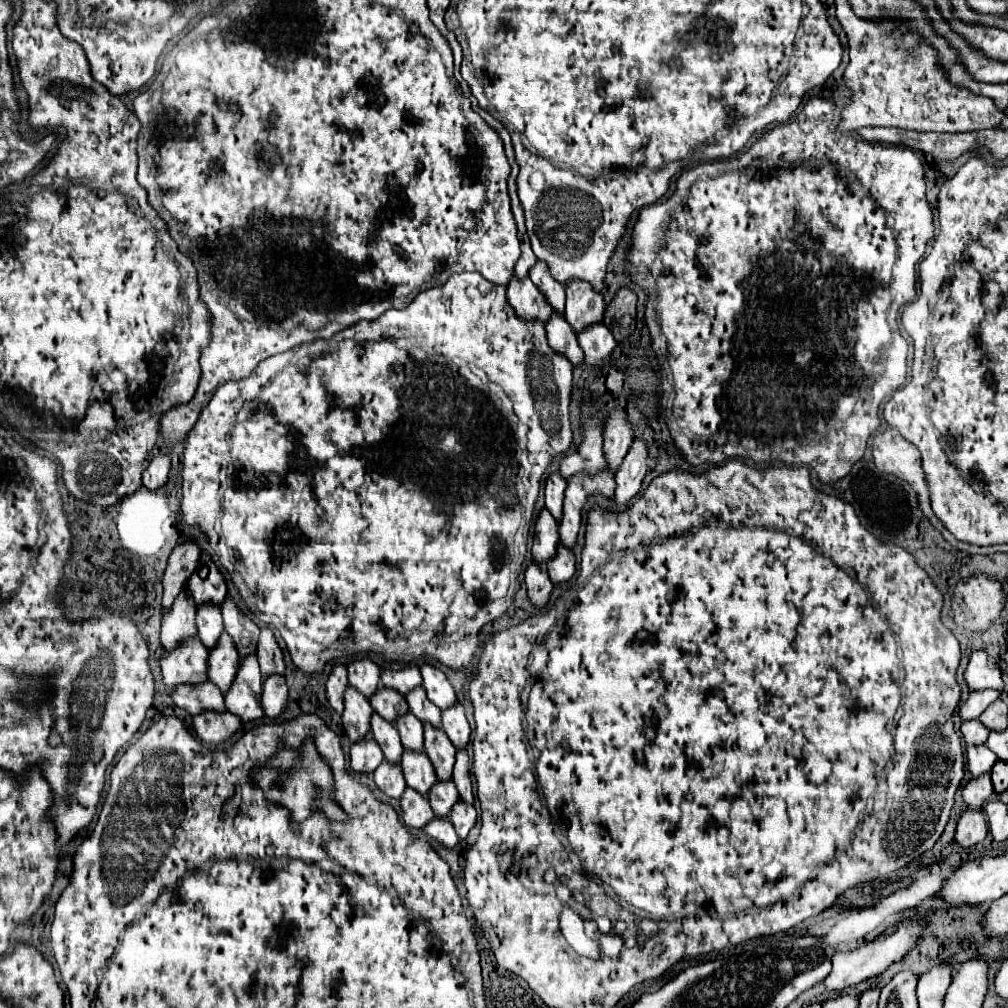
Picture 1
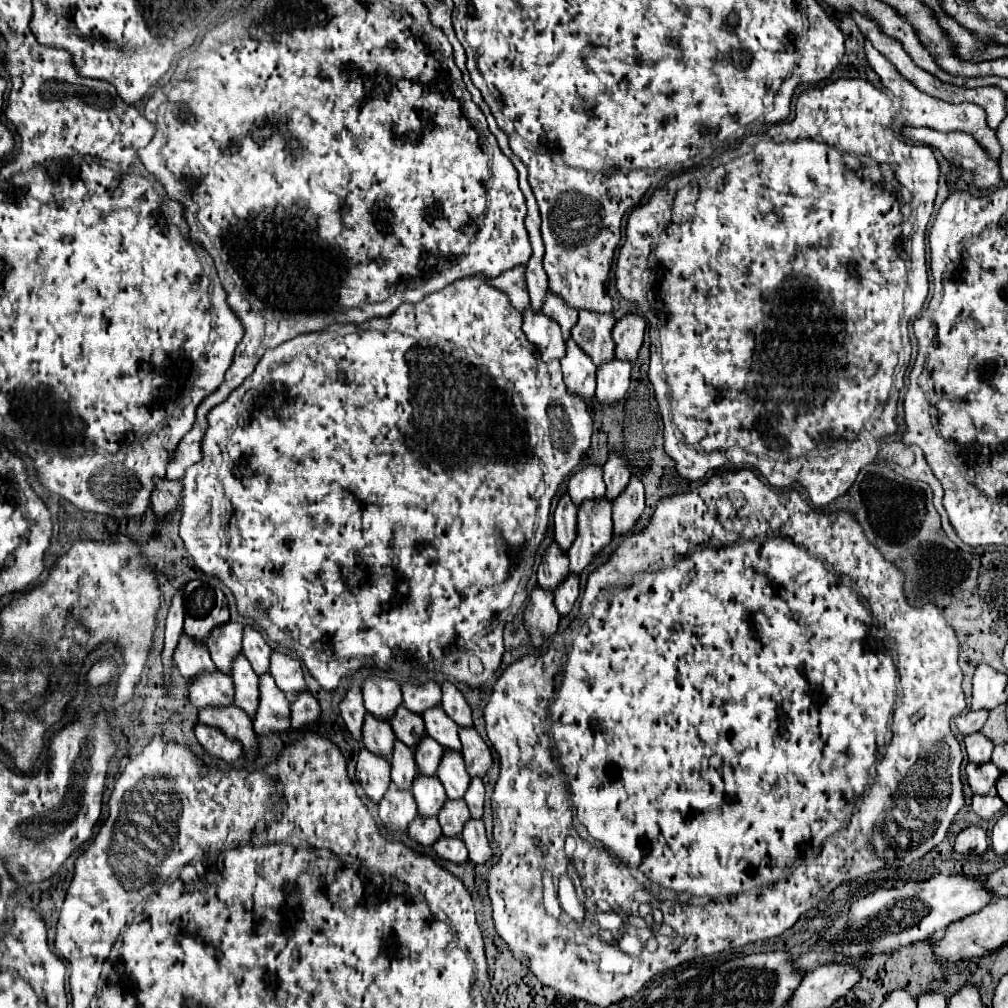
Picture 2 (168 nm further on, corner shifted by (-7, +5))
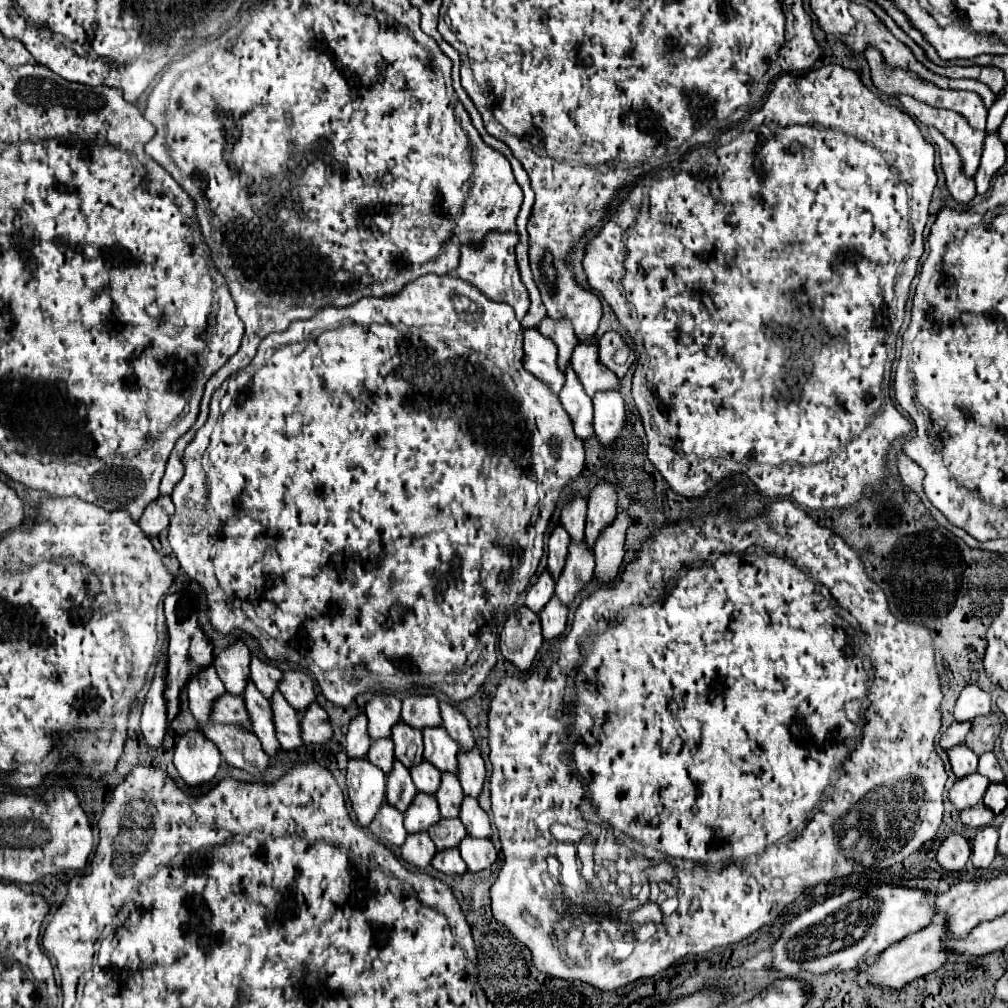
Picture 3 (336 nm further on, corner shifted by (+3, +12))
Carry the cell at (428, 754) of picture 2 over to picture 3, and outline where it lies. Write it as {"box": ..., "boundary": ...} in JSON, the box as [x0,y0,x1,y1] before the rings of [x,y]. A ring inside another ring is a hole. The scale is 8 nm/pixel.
{"box":[410,760,442,796],"boundary":[[[424,760],[422,764],[414,766],[414,768],[410,770],[410,774],[412,774],[412,780],[414,780],[418,792],[424,792],[424,794],[430,794],[430,796],[436,794],[442,774],[440,774],[432,764],[428,764],[428,762]]]}

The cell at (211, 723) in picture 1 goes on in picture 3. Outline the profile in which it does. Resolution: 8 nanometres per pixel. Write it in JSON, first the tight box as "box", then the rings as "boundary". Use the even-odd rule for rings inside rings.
{"box":[174,730,220,788],"boundary":[[[200,730],[186,732],[174,752],[174,766],[188,788],[208,784],[220,768],[220,752]]]}

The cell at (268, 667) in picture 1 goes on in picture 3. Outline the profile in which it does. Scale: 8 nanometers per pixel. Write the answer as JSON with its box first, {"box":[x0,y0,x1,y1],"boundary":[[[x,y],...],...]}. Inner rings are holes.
{"box":[280,670,316,712],"boundary":[[[300,670],[284,672],[284,680],[280,684],[280,692],[292,704],[292,708],[296,708],[298,712],[304,712],[310,704],[316,702],[312,676],[306,674],[306,672],[300,672]]]}

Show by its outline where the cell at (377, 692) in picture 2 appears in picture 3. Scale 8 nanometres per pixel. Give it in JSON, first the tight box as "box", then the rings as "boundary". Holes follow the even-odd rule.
{"box":[366,696,402,740],"boundary":[[[374,696],[366,704],[366,716],[368,716],[368,732],[372,740],[390,738],[392,728],[400,722],[400,708],[402,702],[396,696]]]}

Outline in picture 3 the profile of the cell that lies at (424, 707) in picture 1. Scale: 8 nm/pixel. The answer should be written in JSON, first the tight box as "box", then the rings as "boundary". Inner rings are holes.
{"box":[424,728,458,772],"boundary":[[[426,728],[424,732],[424,760],[434,764],[440,772],[458,772],[458,744],[448,732],[438,728]]]}

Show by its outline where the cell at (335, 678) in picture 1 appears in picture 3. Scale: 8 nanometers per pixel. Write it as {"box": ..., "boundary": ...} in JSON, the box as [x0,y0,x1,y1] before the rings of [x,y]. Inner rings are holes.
{"box":[346,714,372,758],"boundary":[[[364,714],[356,716],[350,722],[346,742],[348,742],[348,758],[366,758],[366,752],[370,750],[372,740],[366,730],[366,716]]]}

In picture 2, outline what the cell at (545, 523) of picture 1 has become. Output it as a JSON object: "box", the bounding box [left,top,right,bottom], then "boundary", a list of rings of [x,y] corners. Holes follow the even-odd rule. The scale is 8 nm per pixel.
{"box":[538,541,568,591],"boundary":[[[552,541],[542,555],[542,563],[538,567],[538,583],[540,587],[554,591],[554,587],[566,575],[568,575],[568,555],[566,551],[560,551],[560,547],[556,547],[556,543]]]}

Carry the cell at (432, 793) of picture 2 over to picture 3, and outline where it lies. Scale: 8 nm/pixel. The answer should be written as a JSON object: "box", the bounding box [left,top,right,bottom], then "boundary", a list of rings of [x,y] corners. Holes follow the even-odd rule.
{"box":[404,792,440,834],"boundary":[[[418,792],[412,806],[404,814],[404,826],[408,834],[426,832],[430,826],[438,824],[438,820],[440,820],[440,812],[434,796],[426,796],[422,792]]]}

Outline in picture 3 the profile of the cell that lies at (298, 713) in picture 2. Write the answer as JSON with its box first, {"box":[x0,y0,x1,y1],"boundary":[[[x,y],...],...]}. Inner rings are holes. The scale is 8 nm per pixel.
{"box":[300,704,334,746],"boundary":[[[312,704],[302,714],[300,724],[302,724],[302,738],[304,738],[306,746],[328,744],[334,736],[334,730],[330,726],[330,718],[318,704]]]}

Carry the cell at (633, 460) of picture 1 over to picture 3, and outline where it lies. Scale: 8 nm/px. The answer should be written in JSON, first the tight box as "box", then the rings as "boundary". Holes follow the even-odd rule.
{"box":[594,512,630,582],"boundary":[[[618,512],[616,520],[612,522],[612,526],[608,526],[596,546],[594,546],[594,560],[596,560],[596,568],[594,568],[594,578],[598,582],[612,582],[618,576],[622,558],[624,558],[624,538],[626,538],[626,530],[630,526],[630,518],[626,512]]]}

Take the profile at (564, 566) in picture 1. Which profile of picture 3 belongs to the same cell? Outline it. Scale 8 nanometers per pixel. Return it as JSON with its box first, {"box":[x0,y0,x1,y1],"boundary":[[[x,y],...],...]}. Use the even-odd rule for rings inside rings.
{"box":[540,596,568,640],"boundary":[[[554,596],[550,604],[540,612],[540,624],[542,624],[542,636],[544,640],[554,640],[566,630],[566,614],[568,610],[562,606],[562,602]]]}

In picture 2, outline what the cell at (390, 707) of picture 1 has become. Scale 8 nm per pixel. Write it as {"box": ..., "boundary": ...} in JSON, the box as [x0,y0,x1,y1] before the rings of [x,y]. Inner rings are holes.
{"box":[390,705,426,747],"boundary":[[[400,705],[396,709],[396,715],[392,715],[390,725],[392,725],[396,737],[402,743],[406,743],[408,747],[414,747],[424,737],[424,733],[426,733],[422,715],[416,715],[416,713],[408,711],[404,705]]]}

